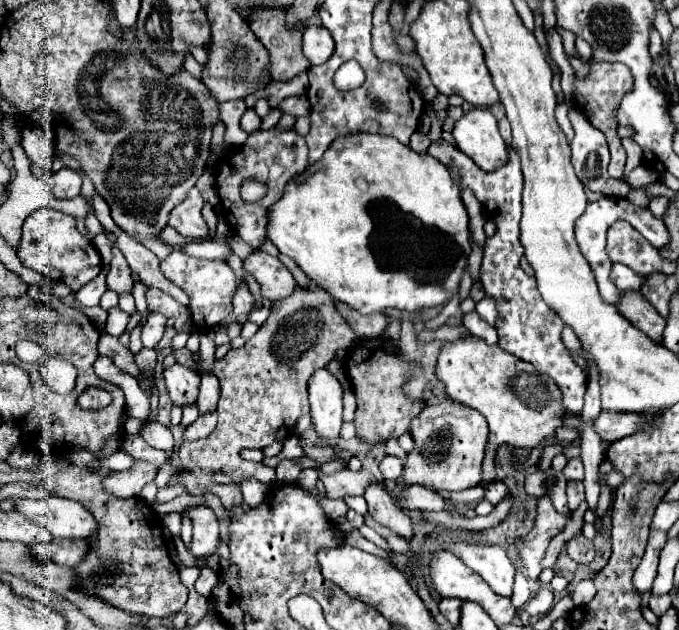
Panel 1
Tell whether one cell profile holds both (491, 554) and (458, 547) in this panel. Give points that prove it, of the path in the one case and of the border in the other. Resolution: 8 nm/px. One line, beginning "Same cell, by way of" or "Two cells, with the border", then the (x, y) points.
Same cell, by way of (475, 550)

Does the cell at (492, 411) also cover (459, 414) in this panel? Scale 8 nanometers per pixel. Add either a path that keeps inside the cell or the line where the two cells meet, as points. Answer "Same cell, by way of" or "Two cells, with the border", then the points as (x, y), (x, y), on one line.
Two cells, with the border (444, 396), (454, 402), (465, 404), (477, 410), (488, 423), (489, 438), (483, 461), (482, 483)

